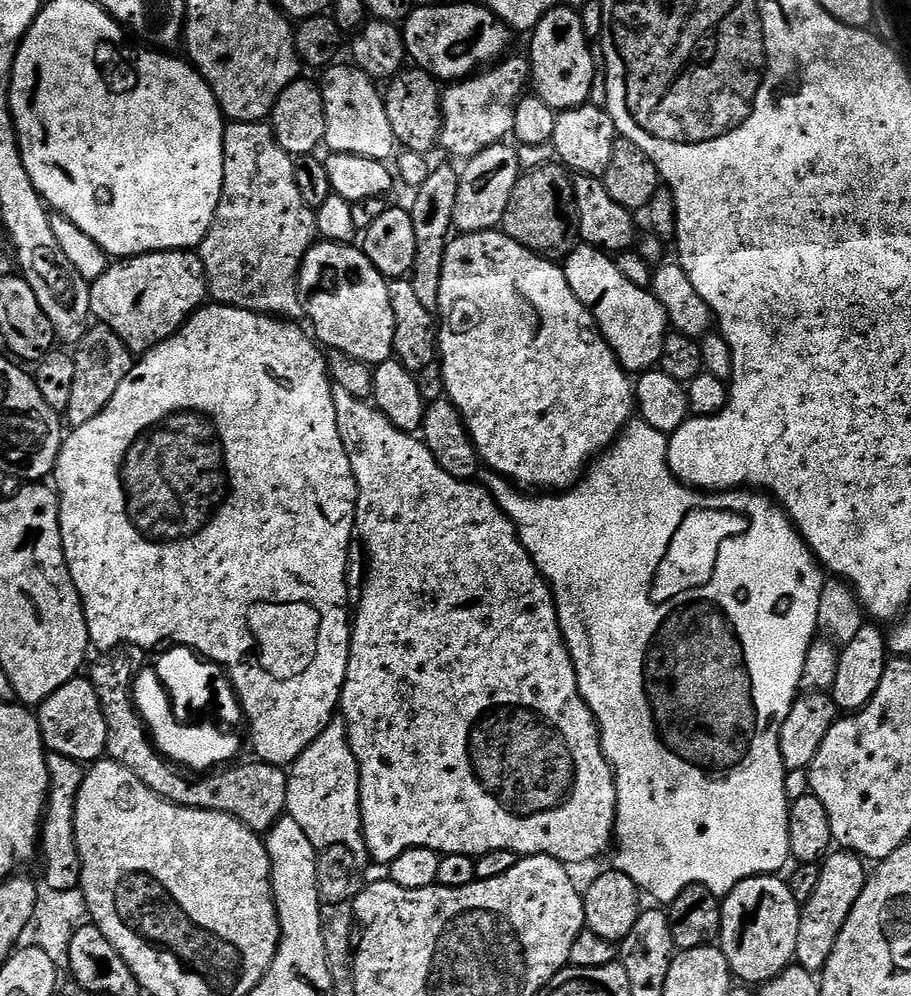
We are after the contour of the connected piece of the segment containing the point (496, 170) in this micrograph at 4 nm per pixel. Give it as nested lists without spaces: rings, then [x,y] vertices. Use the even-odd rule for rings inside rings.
[[[501,142],[482,150],[465,164],[468,165],[460,172],[453,225],[461,233],[487,232],[503,225],[506,206],[510,206],[510,194],[514,194],[514,186],[522,175],[516,148],[511,143]]]

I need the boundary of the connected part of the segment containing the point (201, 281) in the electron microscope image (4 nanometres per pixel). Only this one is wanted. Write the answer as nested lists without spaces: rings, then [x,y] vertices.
[[[173,250],[170,252],[146,252],[143,256],[120,258],[109,263],[105,272],[91,285],[91,315],[99,323],[114,330],[114,334],[118,334],[118,338],[127,346],[129,352],[133,354],[149,352],[162,341],[175,336],[197,307],[209,299],[210,293],[204,271],[200,266],[192,268],[191,260],[192,262],[194,260],[191,251]]]

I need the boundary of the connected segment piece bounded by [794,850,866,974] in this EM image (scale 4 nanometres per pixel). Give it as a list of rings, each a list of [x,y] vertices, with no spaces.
[[[843,850],[833,851],[823,861],[818,886],[807,904],[800,909],[800,933],[798,934],[798,946],[794,957],[795,963],[799,967],[813,974],[819,973],[823,969],[834,950],[836,939],[850,914],[850,910],[862,894],[866,883],[864,867],[866,864],[861,857],[854,852]]]

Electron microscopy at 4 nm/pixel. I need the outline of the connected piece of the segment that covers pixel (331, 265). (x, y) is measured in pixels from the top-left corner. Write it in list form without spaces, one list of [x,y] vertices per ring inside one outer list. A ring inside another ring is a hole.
[[[331,242],[313,244],[300,263],[298,291],[300,303],[304,305],[304,316],[312,323],[311,331],[315,339],[325,349],[341,352],[369,366],[389,363],[394,356],[395,314],[388,293],[388,283],[359,247]]]

